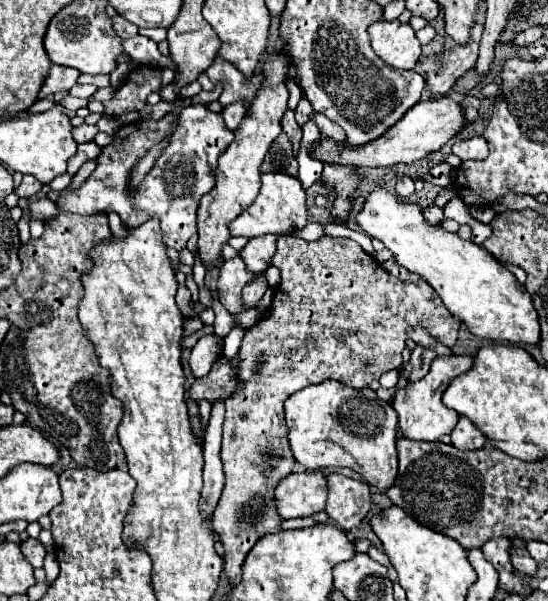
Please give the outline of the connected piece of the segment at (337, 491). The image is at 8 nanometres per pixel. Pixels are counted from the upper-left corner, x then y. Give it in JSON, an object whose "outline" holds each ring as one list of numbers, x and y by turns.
{"outline":[[330,474,326,476,326,482,326,514,330,516,330,520,338,522,342,530,356,528,372,508,368,484,346,478,342,474]]}

